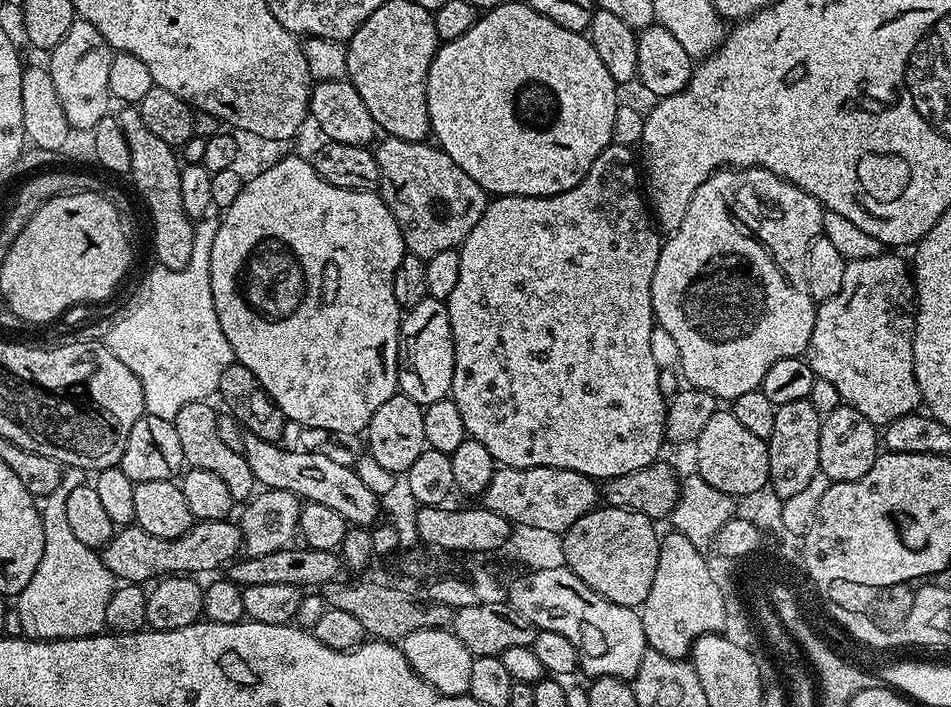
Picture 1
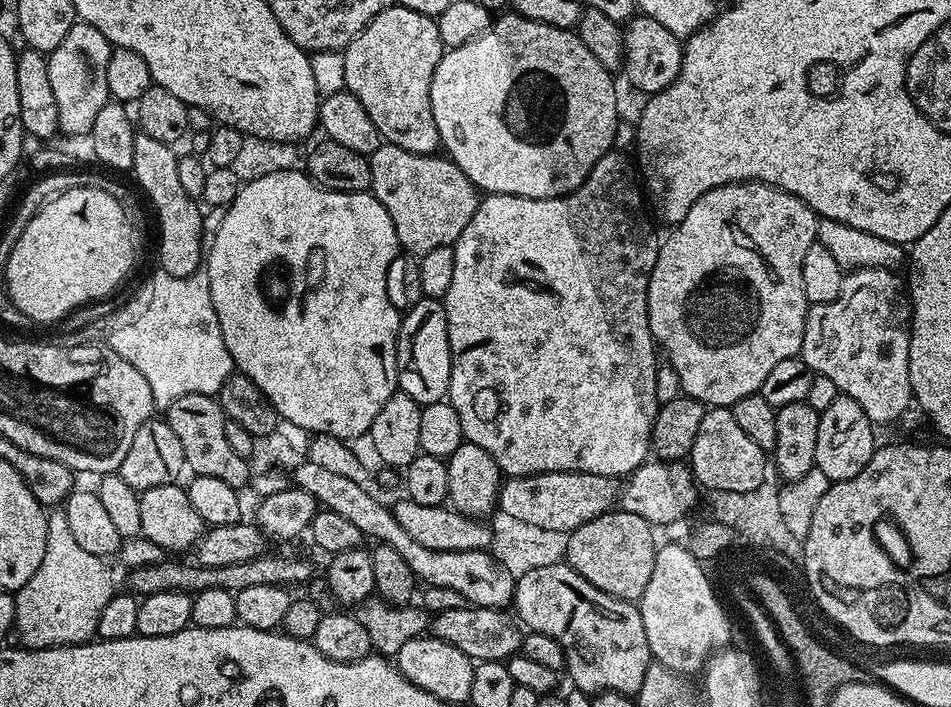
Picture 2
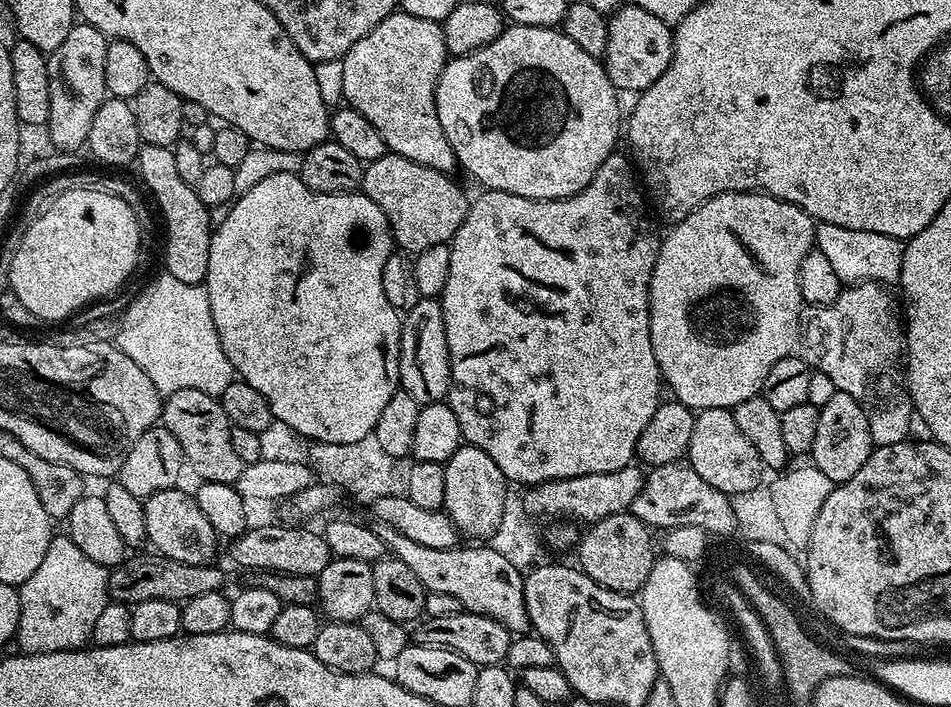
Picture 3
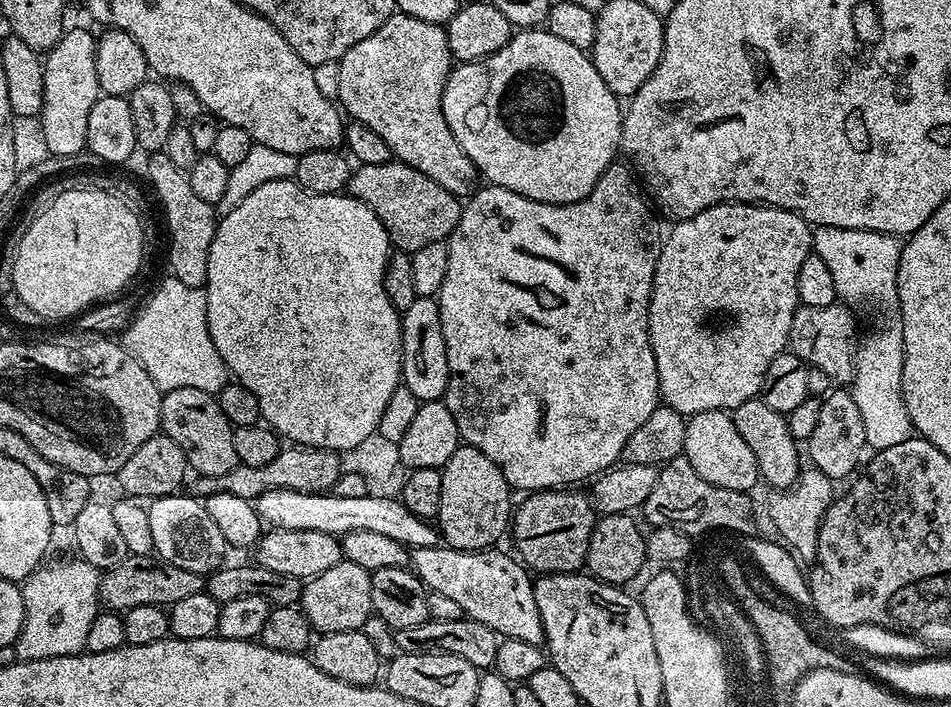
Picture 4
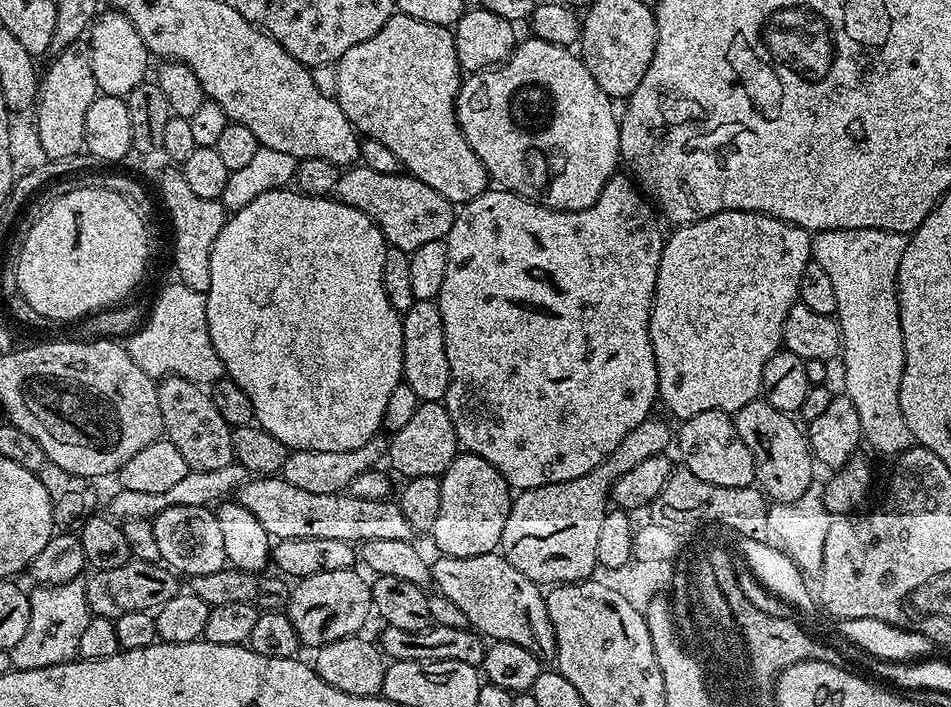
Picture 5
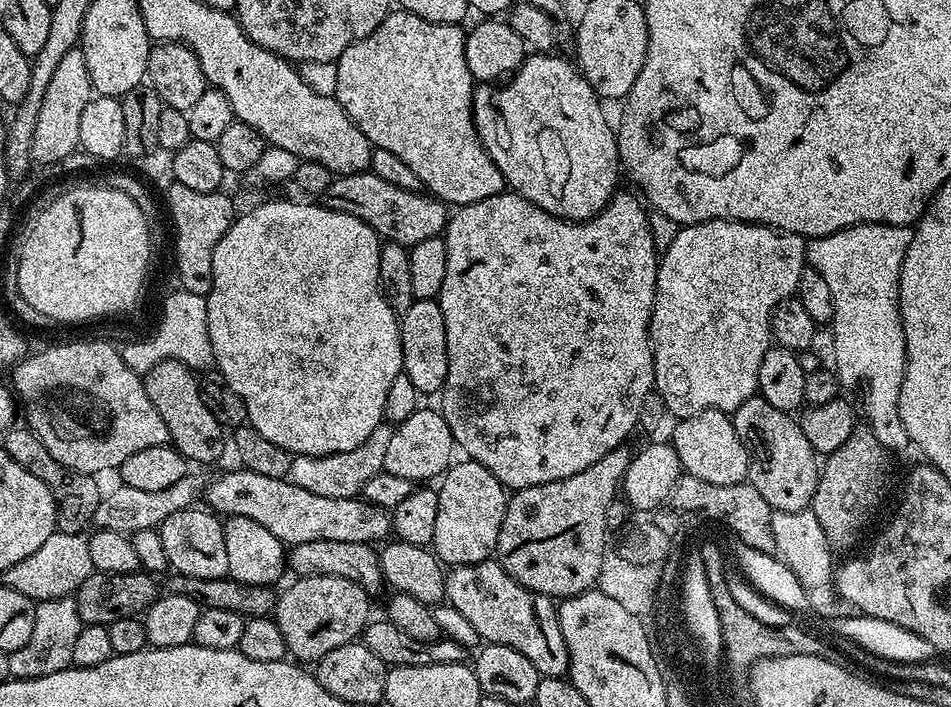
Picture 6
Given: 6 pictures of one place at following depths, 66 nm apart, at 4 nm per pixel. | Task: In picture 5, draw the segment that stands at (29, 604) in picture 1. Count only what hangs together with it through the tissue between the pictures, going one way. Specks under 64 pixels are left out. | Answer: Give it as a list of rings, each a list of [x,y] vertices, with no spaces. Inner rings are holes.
[[[77,578],[65,584],[42,584],[33,589],[28,597],[30,626],[26,626],[26,634],[22,634],[22,642],[18,642],[18,646],[10,650],[12,667],[18,672],[58,666],[77,659],[78,642],[93,618],[86,602],[83,579]]]

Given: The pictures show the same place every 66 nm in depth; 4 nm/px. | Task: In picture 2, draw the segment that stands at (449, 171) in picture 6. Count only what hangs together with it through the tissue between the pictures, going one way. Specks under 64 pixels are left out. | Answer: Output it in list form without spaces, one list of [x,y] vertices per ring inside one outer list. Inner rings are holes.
[[[398,2],[382,10],[382,14],[374,17],[366,30],[343,49],[345,89],[362,102],[366,114],[370,114],[370,122],[378,126],[387,143],[427,156],[441,147],[440,135],[434,126],[434,110],[430,110],[430,82],[445,51],[435,19]]]

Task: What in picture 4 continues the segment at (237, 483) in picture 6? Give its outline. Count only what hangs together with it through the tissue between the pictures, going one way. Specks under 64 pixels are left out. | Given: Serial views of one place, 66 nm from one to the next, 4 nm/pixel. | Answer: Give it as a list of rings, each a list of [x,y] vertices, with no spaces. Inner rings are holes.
[[[275,488],[266,490],[266,494],[262,494],[254,503],[261,521],[272,528],[322,530],[322,534],[330,534],[337,538],[343,538],[347,532],[374,530],[374,534],[386,534],[386,538],[394,538],[394,542],[402,542],[409,550],[435,548],[438,544],[437,525],[418,518],[418,514],[406,510],[404,503],[395,496],[382,497],[369,494],[362,498],[338,498],[322,492],[299,492]]]

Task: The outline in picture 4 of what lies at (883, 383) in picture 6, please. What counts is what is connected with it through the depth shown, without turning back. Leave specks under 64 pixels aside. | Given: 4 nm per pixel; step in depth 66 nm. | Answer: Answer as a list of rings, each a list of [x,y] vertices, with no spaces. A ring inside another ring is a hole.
[[[826,226],[816,228],[812,234],[812,251],[818,258],[822,258],[822,262],[826,262],[834,278],[837,297],[853,309],[869,308],[872,312],[884,315],[865,336],[863,333],[859,337],[850,385],[858,414],[862,414],[865,445],[873,453],[890,446],[899,446],[914,435],[910,414],[902,398],[904,339],[902,322],[897,315],[900,303],[896,289],[901,247],[897,237],[885,232]]]

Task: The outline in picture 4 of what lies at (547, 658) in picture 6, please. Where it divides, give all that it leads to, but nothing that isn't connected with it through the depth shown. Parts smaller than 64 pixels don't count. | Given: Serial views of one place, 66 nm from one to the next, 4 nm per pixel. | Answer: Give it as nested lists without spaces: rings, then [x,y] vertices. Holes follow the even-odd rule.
[[[449,546],[414,548],[410,567],[429,592],[446,594],[446,598],[458,602],[469,620],[490,626],[503,639],[543,645],[544,627],[532,593],[533,577],[515,555],[496,551],[464,552]]]

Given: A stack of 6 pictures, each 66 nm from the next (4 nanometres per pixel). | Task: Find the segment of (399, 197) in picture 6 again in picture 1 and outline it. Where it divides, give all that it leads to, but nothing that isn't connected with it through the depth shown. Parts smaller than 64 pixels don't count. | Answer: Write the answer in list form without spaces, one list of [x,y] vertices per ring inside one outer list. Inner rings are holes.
[[[389,135],[383,139],[374,148],[380,175],[378,195],[400,224],[405,249],[411,255],[425,258],[441,250],[459,249],[470,230],[478,226],[478,218],[482,218],[490,199],[489,193],[435,143],[406,142]]]

